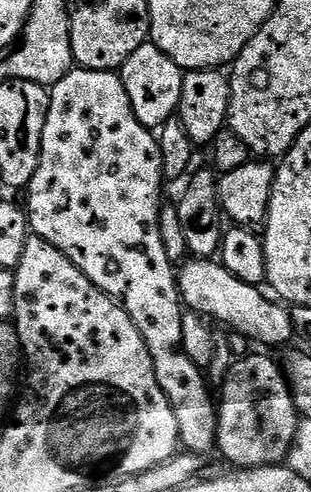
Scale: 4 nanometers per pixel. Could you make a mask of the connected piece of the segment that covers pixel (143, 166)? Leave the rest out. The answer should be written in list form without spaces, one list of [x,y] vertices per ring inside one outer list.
[[[74,67],[69,70],[69,73],[63,79],[59,79],[57,85],[52,86],[49,95],[47,123],[43,127],[43,147],[41,148],[39,171],[35,171],[35,179],[31,179],[27,190],[27,196],[29,196],[29,205],[27,204],[29,228],[36,236],[42,237],[47,243],[51,243],[51,247],[63,251],[63,255],[67,255],[71,259],[71,263],[75,263],[75,267],[79,267],[79,271],[83,271],[83,275],[87,275],[87,279],[91,279],[91,283],[95,283],[95,287],[102,289],[107,296],[113,298],[127,311],[127,315],[135,323],[139,335],[143,335],[143,339],[147,343],[155,367],[155,377],[159,379],[161,390],[167,395],[167,399],[175,411],[175,419],[179,423],[181,445],[190,453],[209,455],[217,449],[217,414],[219,409],[215,404],[215,393],[213,397],[212,391],[209,390],[211,385],[206,374],[189,358],[183,347],[183,319],[186,314],[183,312],[181,293],[177,290],[175,262],[167,259],[167,251],[163,251],[163,235],[161,234],[161,210],[163,208],[161,184],[166,184],[166,181],[161,144],[157,141],[154,130],[143,127],[143,123],[139,123],[139,119],[135,119],[135,111],[131,111],[131,99],[127,99],[127,87],[123,87],[120,76],[116,72],[107,69]]]

